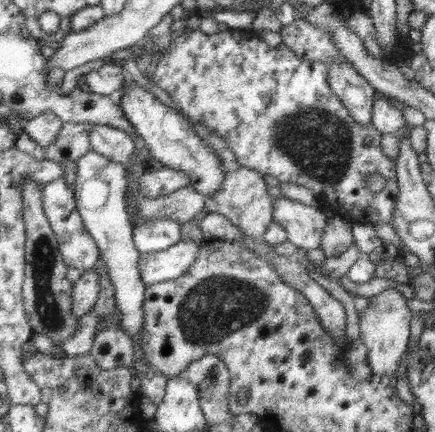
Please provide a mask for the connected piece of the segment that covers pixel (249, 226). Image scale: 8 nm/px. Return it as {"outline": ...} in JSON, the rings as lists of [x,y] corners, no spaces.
{"outline":[[[240,166],[235,171],[229,172],[223,182],[223,190],[218,195],[208,195],[205,197],[206,210],[210,213],[220,213],[231,220],[238,228],[241,228],[248,236],[257,240],[262,238],[263,232],[270,224],[272,218],[272,208],[275,202],[270,204],[270,196],[266,194],[266,184],[264,178],[256,170]]]}

